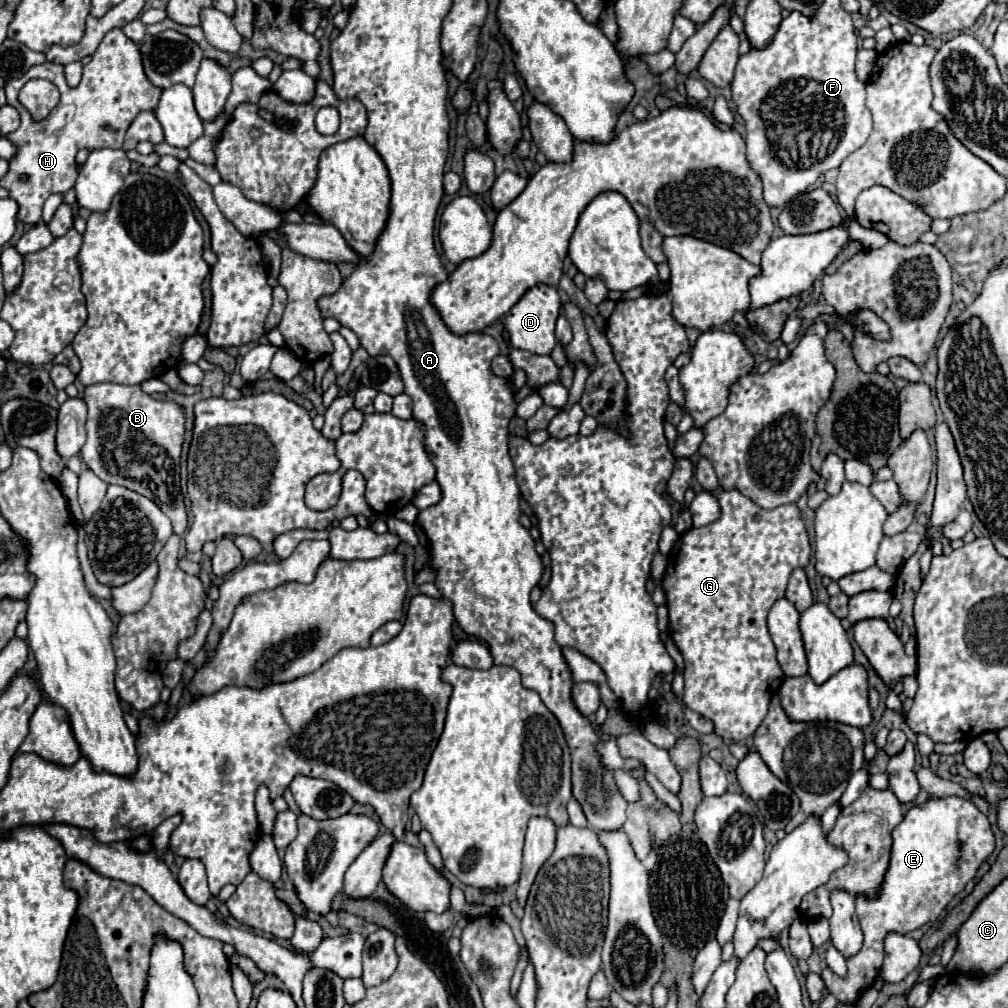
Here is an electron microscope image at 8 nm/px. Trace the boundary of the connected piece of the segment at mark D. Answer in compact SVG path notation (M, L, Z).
M543 283L531 287L521 297L521 301L515 307L511 307L511 311L505 317L504 327L507 327L511 335L511 345L535 355L549 355L555 347L555 321L559 317L559 311L561 311L561 301L555 287Z

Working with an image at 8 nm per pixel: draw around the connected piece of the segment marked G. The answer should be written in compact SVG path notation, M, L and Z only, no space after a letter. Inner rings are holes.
M715 491L713 495L719 499L721 519L717 519L715 523L709 523L705 527L693 527L675 541L675 545L669 553L669 565L667 565L667 571L665 571L665 577L663 577L663 591L667 595L667 609L669 609L669 635L675 641L675 645L679 647L679 651L685 659L685 673L683 673L683 677L685 677L685 693L683 693L685 707L697 711L705 719L711 719L713 727L715 727L715 733L719 737L731 739L731 741L743 741L749 735L753 735L755 729L761 725L761 721L767 715L767 707L769 707L771 697L777 693L777 689L781 687L781 683L785 679L785 675L783 675L783 671L781 671L781 667L775 659L775 645L773 645L771 635L767 631L767 613L777 599L785 597L787 581L789 581L793 569L807 567L809 557L811 557L811 543L809 543L805 521L803 521L801 511L795 503L781 505L777 509L761 509L751 499L743 497L739 491Z

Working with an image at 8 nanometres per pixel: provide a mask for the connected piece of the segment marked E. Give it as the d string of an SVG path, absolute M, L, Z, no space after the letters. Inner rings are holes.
M945 797L945 799L929 799L923 805L913 805L907 813L905 819L895 827L893 831L893 851L891 851L891 863L889 863L889 871L885 875L883 887L881 887L881 895L875 901L869 901L867 897L857 897L857 915L859 915L859 923L865 935L863 947L855 957L847 959L847 979L837 977L831 969L823 971L823 981L827 985L827 989L837 997L837 1001L843 1003L855 1003L861 995L863 989L873 985L873 979L879 975L881 965L883 965L883 939L889 933L899 933L899 935L907 935L913 929L919 929L927 923L937 921L937 917L943 913L943 909L951 903L951 899L975 877L979 865L993 853L995 849L995 837L991 831L991 825L987 821L987 817L971 803L959 797Z

